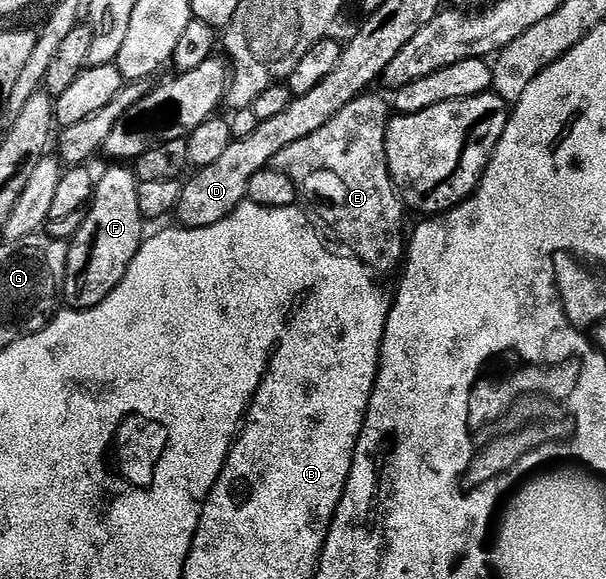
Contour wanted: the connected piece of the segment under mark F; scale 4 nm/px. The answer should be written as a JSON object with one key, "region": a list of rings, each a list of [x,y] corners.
{"region":[[[121,163],[110,166],[102,177],[100,174],[96,178],[93,200],[87,206],[86,219],[78,233],[68,242],[63,301],[65,297],[64,304],[71,309],[90,309],[103,303],[103,299],[107,299],[107,295],[119,287],[123,275],[127,275],[127,267],[131,267],[131,259],[135,259],[143,240],[136,172]]]}

